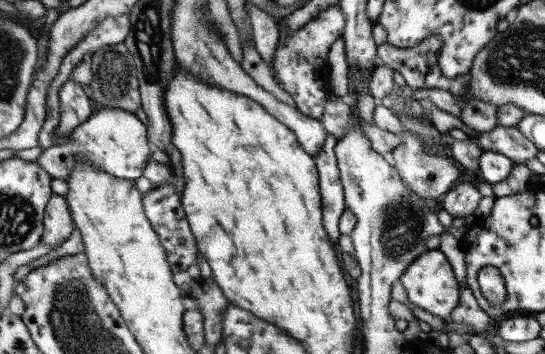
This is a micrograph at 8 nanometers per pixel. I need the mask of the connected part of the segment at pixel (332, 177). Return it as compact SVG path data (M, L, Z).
M328 134L320 155L315 157L321 180L325 229L335 246L339 245L341 233L339 224L347 206L345 189L341 182L341 170L335 148L339 140Z

